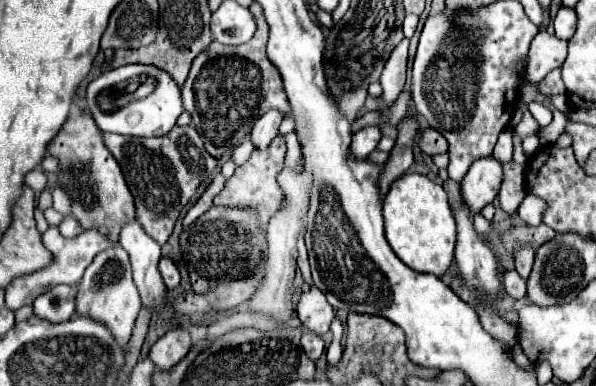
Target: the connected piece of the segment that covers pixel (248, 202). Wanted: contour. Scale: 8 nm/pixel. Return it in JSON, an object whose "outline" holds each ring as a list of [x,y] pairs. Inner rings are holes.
{"outline":[[[279,135],[275,137],[275,141],[271,141],[269,149],[265,149],[263,153],[253,151],[249,161],[245,165],[241,165],[239,169],[235,169],[233,177],[225,181],[223,191],[215,197],[215,205],[223,205],[223,207],[247,207],[247,209],[255,209],[259,215],[259,221],[263,227],[267,227],[267,221],[271,219],[271,213],[275,213],[275,209],[279,209],[279,205],[283,205],[283,191],[277,185],[277,173],[283,165],[285,159],[285,137]]]}

